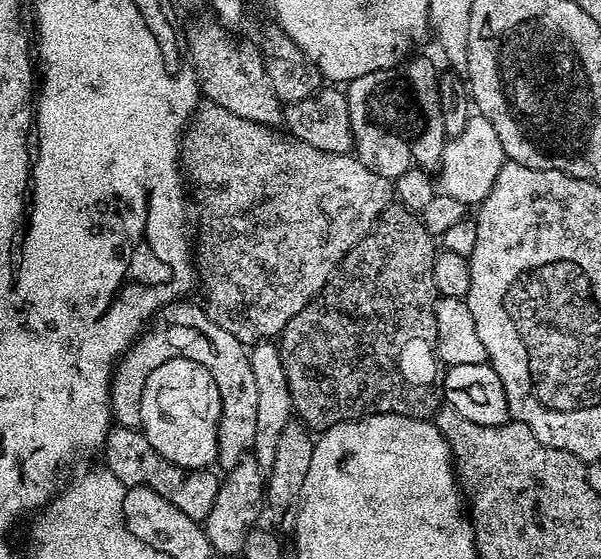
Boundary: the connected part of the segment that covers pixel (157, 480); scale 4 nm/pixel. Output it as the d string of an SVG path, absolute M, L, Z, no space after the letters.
M114 425L106 437L105 453L105 468L110 469L122 485L143 485L151 488L199 523L204 522L212 511L213 500L216 499L220 484L220 477L217 477L219 474L214 471L187 471L173 465L156 452L152 443L148 443L141 428L129 429L123 425Z

